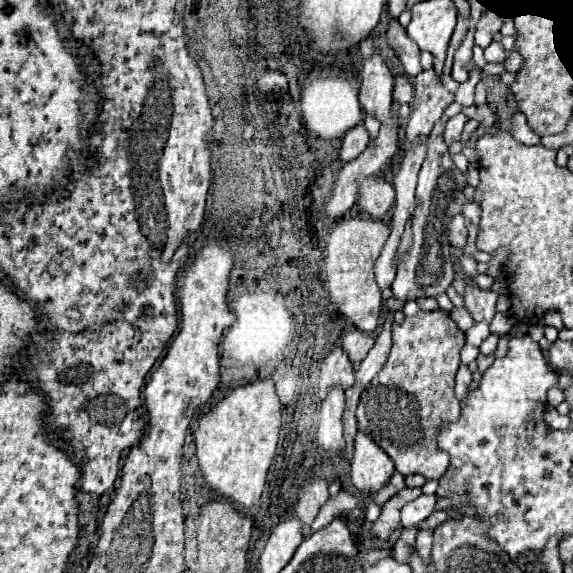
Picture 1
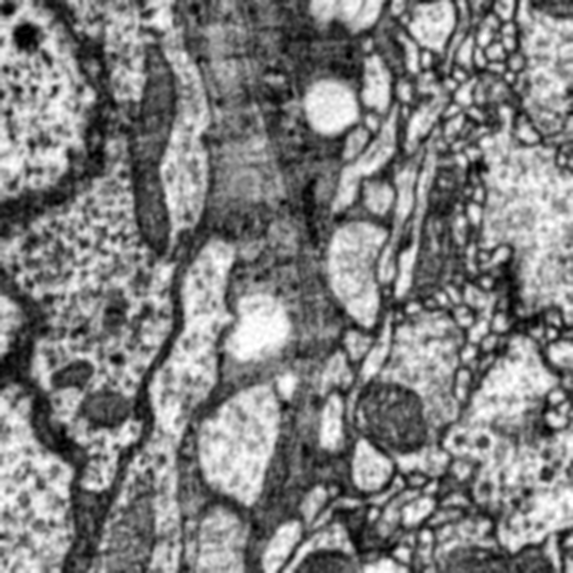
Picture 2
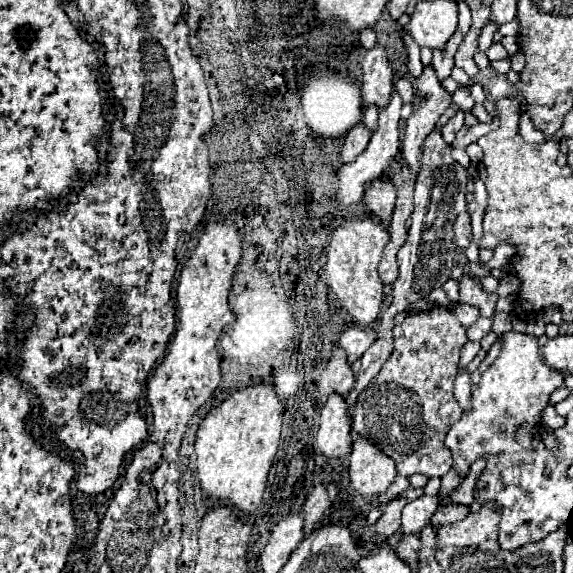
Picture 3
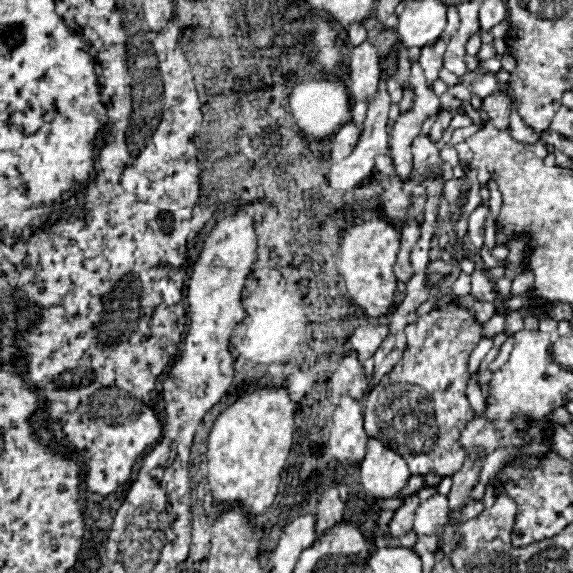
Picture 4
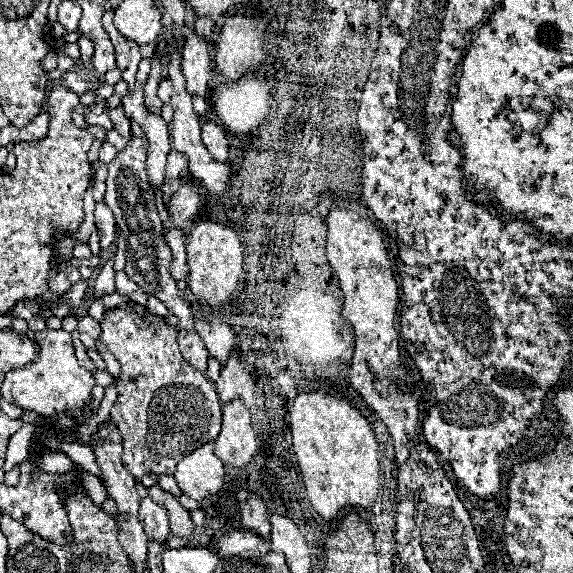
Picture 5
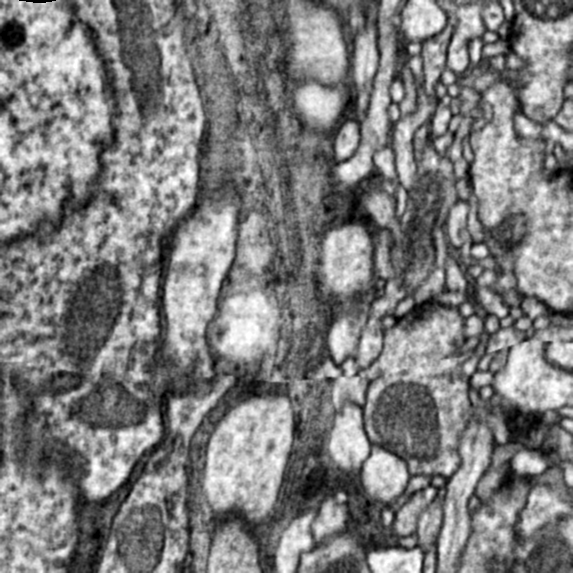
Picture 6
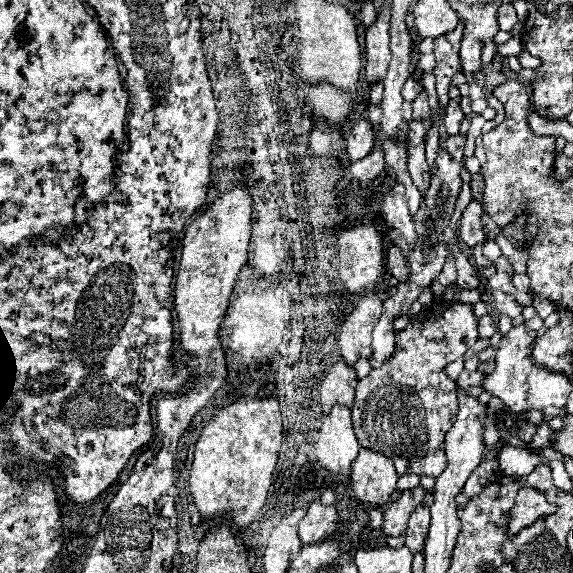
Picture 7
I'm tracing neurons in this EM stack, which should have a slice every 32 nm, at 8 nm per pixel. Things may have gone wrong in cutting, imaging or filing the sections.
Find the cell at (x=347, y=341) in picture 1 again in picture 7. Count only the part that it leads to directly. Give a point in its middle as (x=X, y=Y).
(x=355, y=334)

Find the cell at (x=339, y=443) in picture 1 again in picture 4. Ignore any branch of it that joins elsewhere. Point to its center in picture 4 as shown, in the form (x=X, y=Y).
(x=348, y=440)

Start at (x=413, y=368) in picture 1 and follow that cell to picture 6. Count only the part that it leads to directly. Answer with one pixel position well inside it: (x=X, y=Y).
(x=419, y=408)

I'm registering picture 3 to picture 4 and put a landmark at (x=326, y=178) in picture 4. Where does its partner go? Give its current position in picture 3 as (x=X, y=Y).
(x=338, y=177)

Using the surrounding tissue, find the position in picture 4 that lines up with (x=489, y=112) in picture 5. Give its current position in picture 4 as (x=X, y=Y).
(x=71, y=113)

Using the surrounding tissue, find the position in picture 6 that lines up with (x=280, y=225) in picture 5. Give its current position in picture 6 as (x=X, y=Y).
(x=280, y=225)

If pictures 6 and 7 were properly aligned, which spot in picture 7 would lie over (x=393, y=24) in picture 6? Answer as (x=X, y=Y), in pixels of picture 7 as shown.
(x=405, y=24)

